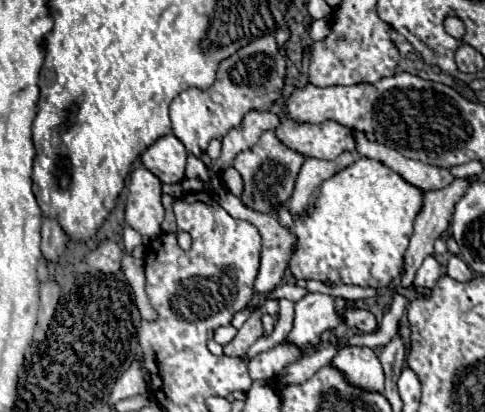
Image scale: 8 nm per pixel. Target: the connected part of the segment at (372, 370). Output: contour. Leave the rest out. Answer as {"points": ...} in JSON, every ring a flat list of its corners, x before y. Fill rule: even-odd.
{"points":[[343,348,331,360,331,366,339,370,351,386,367,392,383,392,383,368,371,348]]}

